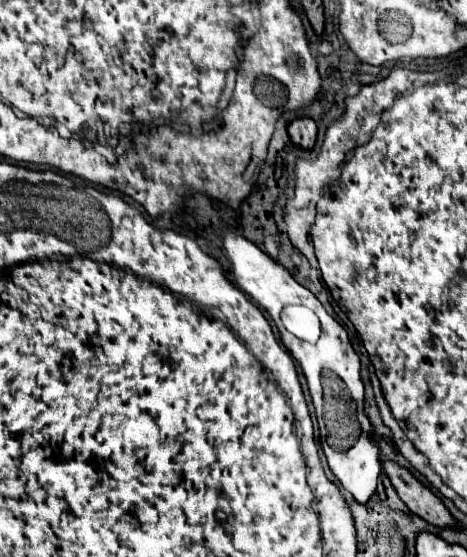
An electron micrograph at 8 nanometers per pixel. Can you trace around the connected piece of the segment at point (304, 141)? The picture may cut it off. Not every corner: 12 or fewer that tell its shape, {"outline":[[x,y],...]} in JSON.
{"outline":[[294,120],[288,126],[290,140],[302,150],[316,142],[316,122]]}

